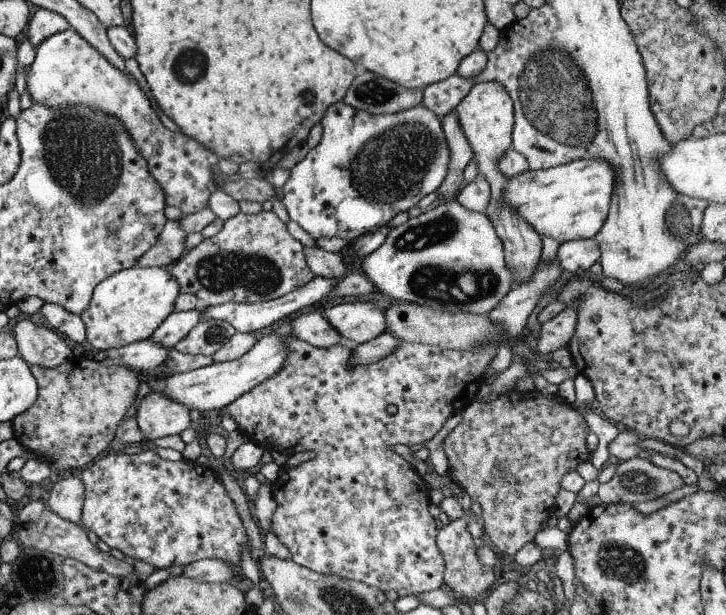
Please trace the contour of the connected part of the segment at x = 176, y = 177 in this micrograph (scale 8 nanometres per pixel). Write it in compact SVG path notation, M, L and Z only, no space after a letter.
M69 28L52 34L34 48L34 59L26 74L24 90L31 97L32 104L43 105L48 109L65 107L66 105L84 105L88 109L100 111L103 115L117 119L123 125L133 148L136 148L137 152L145 159L149 176L161 187L166 206L177 208L181 216L186 218L207 208L209 195L217 189L214 183L214 174L216 173L218 156L192 138L181 134L179 130L174 132L165 128L159 121L155 110L151 108L147 96L137 85L137 81L129 73L125 74L109 64L106 58L103 58L73 29Z

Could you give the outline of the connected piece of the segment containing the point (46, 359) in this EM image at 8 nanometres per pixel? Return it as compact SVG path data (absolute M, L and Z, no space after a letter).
M22 316L13 326L17 356L28 365L51 368L72 355L65 342L49 326L36 326Z

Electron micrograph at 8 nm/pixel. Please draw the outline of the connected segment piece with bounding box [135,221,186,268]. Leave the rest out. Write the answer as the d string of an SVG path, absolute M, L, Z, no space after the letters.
M167 221L155 244L137 259L135 266L168 268L185 252L185 236L177 221Z

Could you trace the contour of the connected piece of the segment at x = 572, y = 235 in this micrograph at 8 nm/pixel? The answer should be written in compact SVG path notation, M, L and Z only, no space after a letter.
M575 159L563 165L556 164L548 169L527 169L505 181L502 202L528 224L542 238L549 236L558 243L591 239L601 228L608 213L608 204L614 185L614 171L610 164L599 159Z

